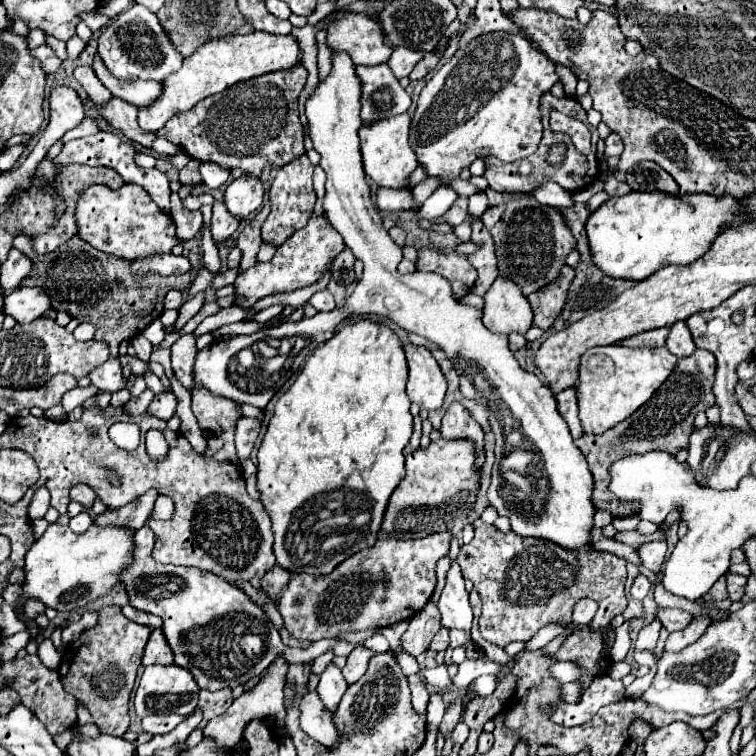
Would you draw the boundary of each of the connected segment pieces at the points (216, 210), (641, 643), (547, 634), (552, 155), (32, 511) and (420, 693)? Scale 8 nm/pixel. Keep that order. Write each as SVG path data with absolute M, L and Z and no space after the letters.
M217 200L213 204L213 218L211 218L211 232L213 232L213 240L215 244L223 242L225 238L229 238L241 224L241 218L233 218L233 214L229 214L229 210L225 210L225 202Z
M653 620L651 624L647 624L641 632L639 632L639 638L635 642L635 650L651 650L655 648L655 642L659 638L659 630L661 630L661 624L657 620Z
M549 624L549 626L541 626L541 630L527 642L527 646L525 646L525 650L537 650L537 648L543 648L547 642L551 642L555 636L559 636L559 634L563 634L565 632L565 628L567 626L563 626L563 624Z
M563 142L553 144L553 146L551 146L551 150L549 150L549 154L547 154L547 162L549 162L551 166L561 164L561 162L565 160L565 154L567 154L567 146L565 146Z
M39 488L35 494L33 494L33 500L29 504L29 518L35 520L35 518L43 518L45 512L49 508L49 490L45 488Z
M419 674L409 676L409 686L411 686L411 696L413 696L413 708L417 710L417 714L425 714L427 712L427 702L429 702L429 692L425 682L421 680Z

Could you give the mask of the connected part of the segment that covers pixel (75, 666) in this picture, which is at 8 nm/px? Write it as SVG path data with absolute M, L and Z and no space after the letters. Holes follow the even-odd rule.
M105 606L99 610L97 626L85 630L79 636L79 640L67 644L63 656L49 638L44 639L38 646L37 656L50 670L59 667L65 690L89 708L95 724L101 728L101 734L123 736L125 730L129 728L129 714L127 714L129 692L133 688L143 648L151 632L153 630L149 630L147 626L137 626L137 622L129 622L121 614L119 606ZM107 668L113 676L107 676Z

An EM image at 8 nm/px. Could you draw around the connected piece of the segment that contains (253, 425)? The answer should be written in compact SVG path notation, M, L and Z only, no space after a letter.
M239 418L237 422L237 428L235 428L235 446L237 446L237 456L241 460L247 460L251 450L253 450L253 444L259 436L259 420L255 418Z

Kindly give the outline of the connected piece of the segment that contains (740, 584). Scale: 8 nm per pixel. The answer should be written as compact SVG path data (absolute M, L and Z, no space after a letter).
M727 574L727 592L729 592L729 598L733 602L735 600L743 600L743 596L745 596L745 584L747 584L745 576Z

